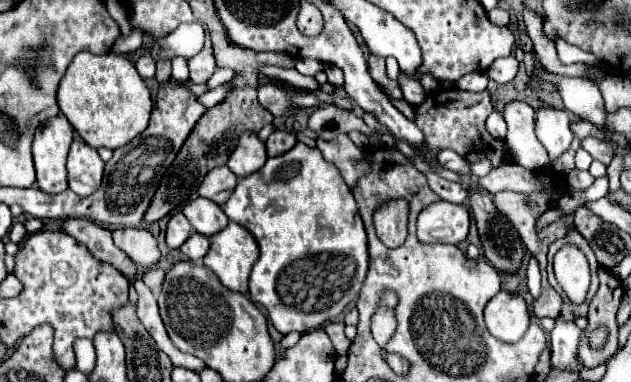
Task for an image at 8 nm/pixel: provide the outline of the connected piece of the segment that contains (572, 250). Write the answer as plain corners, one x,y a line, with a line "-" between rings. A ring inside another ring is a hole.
564,246
554,256
555,277
572,302
585,300
590,285
588,261
576,246

